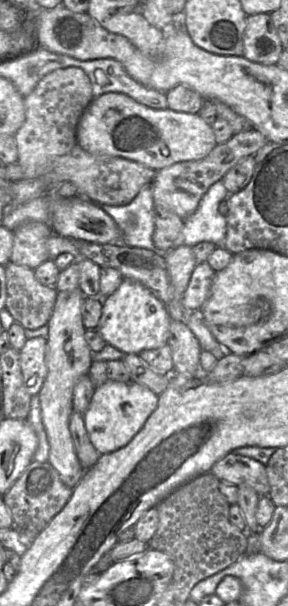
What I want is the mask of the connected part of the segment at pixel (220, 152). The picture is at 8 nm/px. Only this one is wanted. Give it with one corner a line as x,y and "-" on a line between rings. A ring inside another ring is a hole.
258,130
234,134
228,141
216,147
200,160
177,162
169,167
158,170
152,181
154,206
161,206
180,218
185,219
195,212
203,195
211,185
220,181
224,175
242,158
255,153
269,141

